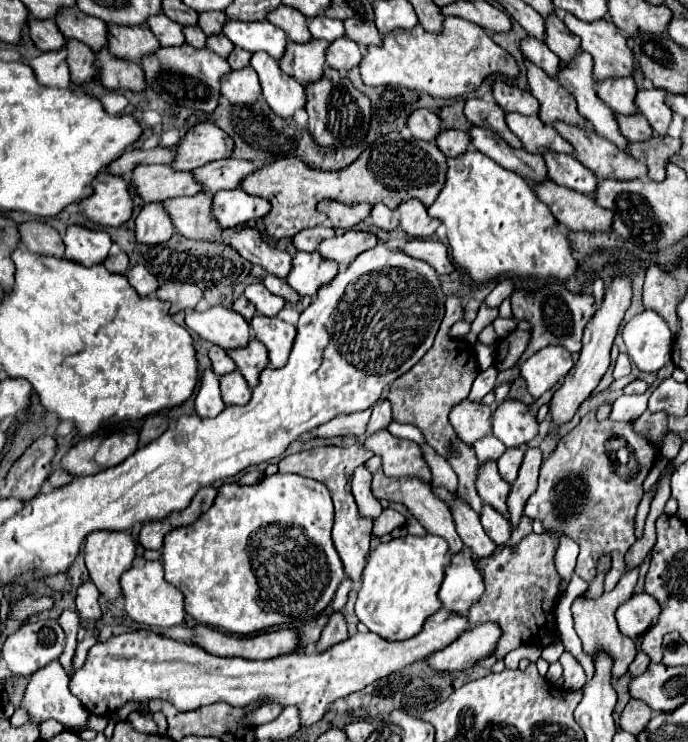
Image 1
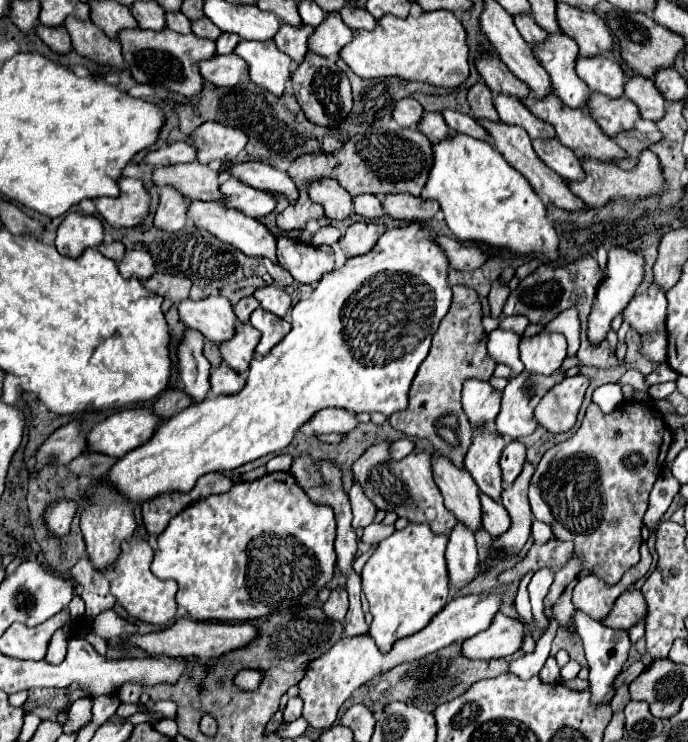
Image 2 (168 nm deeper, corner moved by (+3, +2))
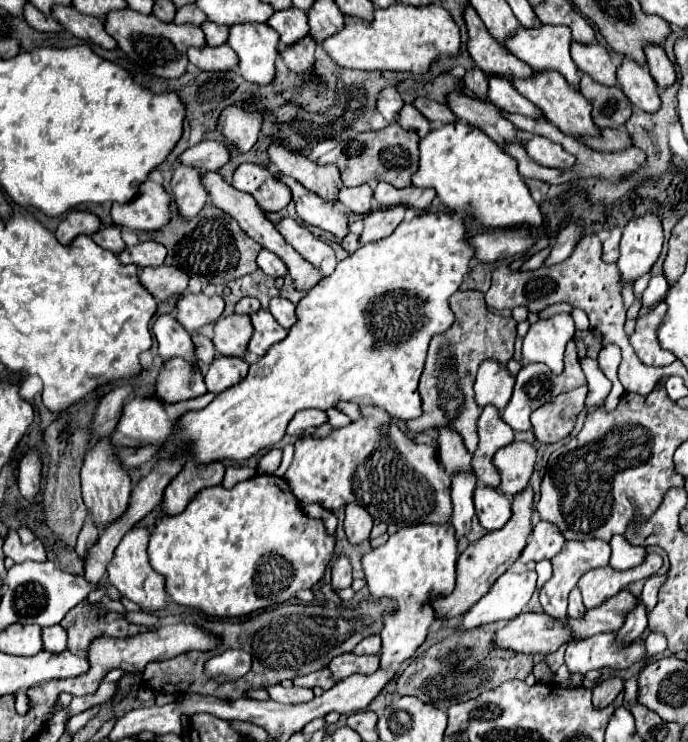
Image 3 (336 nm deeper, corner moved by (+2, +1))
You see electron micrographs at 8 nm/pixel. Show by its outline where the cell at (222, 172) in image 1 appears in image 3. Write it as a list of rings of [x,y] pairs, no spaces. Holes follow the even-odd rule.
[[[278,175],[278,181],[282,181],[284,185],[290,187],[292,191],[292,201],[296,203],[296,213],[300,219],[304,219],[310,225],[316,225],[324,231],[334,233],[338,239],[342,239],[348,233],[348,219],[344,213],[340,213],[334,203],[322,201],[320,197],[316,197],[312,191],[304,189],[298,181],[294,181],[292,177],[286,175]]]

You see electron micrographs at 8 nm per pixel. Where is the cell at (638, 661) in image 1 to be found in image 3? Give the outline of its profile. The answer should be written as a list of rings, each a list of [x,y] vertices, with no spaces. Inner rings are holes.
[[[610,677],[610,679],[604,679],[604,681],[598,681],[594,687],[592,687],[592,703],[594,707],[606,707],[610,705],[618,693],[624,689],[624,679],[622,677]]]

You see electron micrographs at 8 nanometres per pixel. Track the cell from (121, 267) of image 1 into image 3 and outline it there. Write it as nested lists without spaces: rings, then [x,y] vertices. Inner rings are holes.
[[[106,227],[106,229],[100,229],[98,233],[94,233],[92,241],[96,241],[102,249],[108,249],[112,253],[122,253],[124,251],[124,243],[120,239],[120,229],[118,227]]]

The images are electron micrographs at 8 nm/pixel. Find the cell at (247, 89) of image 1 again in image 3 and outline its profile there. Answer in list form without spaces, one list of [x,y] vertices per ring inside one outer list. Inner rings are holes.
[[[228,45],[188,49],[188,61],[202,71],[234,71],[238,67],[238,55]]]

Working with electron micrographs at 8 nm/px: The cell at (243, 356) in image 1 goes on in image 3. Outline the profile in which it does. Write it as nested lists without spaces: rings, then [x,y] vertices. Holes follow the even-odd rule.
[[[230,315],[222,317],[214,325],[214,347],[222,357],[244,357],[246,347],[252,339],[250,317]]]

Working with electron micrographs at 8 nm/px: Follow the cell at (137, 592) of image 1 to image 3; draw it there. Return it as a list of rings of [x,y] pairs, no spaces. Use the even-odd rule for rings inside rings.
[[[134,527],[130,529],[124,539],[120,541],[120,545],[114,551],[114,559],[108,563],[108,581],[112,587],[116,587],[120,591],[122,597],[128,597],[130,601],[134,601],[136,605],[140,605],[142,611],[152,613],[152,611],[160,611],[168,605],[168,593],[166,593],[166,579],[158,573],[154,573],[154,569],[148,563],[148,531],[142,527]]]

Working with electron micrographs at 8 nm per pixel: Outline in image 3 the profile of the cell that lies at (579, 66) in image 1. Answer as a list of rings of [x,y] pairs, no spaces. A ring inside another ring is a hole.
[[[542,25],[540,29],[518,29],[518,33],[508,41],[508,49],[510,53],[514,53],[520,61],[528,63],[534,71],[544,73],[544,71],[558,71],[568,85],[572,85],[574,89],[578,89],[578,81],[580,81],[580,73],[576,69],[576,65],[570,59],[570,45],[572,45],[572,33],[568,27],[552,27],[552,25]]]

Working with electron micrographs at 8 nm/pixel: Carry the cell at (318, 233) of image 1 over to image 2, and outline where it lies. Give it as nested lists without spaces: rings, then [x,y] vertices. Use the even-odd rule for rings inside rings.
[[[323,226],[323,228],[319,228],[319,232],[313,236],[311,244],[313,244],[313,246],[323,246],[323,244],[333,246],[333,244],[339,242],[341,236],[343,236],[343,234],[341,234],[339,228],[335,228],[335,226]]]

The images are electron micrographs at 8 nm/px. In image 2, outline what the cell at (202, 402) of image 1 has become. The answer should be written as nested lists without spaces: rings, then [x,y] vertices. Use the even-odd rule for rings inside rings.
[[[185,330],[183,342],[177,346],[177,372],[185,392],[195,400],[203,400],[209,392],[211,364],[203,356],[203,336],[197,330]]]

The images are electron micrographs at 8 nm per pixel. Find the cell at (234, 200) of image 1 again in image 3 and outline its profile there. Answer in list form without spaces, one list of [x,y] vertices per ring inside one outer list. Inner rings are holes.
[[[240,165],[234,171],[232,187],[250,193],[264,213],[274,213],[290,203],[290,189],[274,181],[274,173],[264,165]]]

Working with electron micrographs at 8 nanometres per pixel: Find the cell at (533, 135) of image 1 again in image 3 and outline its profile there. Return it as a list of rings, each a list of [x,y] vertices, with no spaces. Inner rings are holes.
[[[488,77],[488,99],[506,113],[518,113],[524,117],[542,117],[542,111],[526,101],[504,77]]]

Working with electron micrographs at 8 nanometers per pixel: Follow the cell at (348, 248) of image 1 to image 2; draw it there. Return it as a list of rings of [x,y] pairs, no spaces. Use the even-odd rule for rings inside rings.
[[[363,220],[363,222],[355,222],[347,228],[345,236],[339,240],[339,244],[343,248],[347,248],[349,256],[359,256],[369,252],[375,242],[383,236],[387,228],[383,224],[377,224],[373,220]]]

